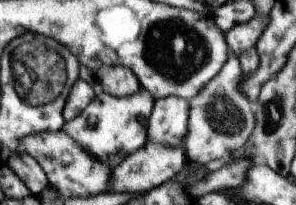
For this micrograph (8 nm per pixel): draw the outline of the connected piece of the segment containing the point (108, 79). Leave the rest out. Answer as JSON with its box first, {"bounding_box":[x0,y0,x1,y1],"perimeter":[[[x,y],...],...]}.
{"bounding_box":[96,66,140,96],"perimeter":[[[123,66],[96,68],[96,82],[102,86],[102,92],[112,96],[130,96],[140,91],[136,77]]]}

